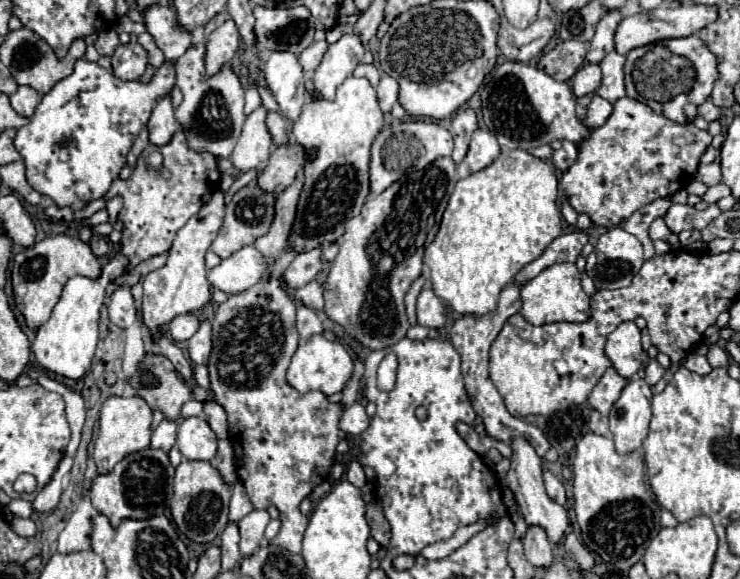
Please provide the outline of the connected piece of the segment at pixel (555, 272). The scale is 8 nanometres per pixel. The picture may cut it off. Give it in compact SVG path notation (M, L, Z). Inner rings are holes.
M557 263L541 271L535 279L523 285L521 301L523 301L521 313L533 325L545 325L545 323L557 323L557 321L583 323L591 315L589 297L581 287L581 275L575 263Z

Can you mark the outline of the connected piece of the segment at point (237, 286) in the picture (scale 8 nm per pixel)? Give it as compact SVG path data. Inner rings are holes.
M249 245L223 259L217 267L209 269L207 279L213 289L221 289L229 295L243 293L267 271L267 263L261 259L261 253Z

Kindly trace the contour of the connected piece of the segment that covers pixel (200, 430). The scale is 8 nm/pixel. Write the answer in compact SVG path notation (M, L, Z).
M187 417L177 427L177 447L187 459L211 461L217 453L217 435L203 417Z

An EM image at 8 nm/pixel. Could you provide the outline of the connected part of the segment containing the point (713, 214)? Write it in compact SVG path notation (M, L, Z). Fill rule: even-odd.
M716 203L710 204L705 211L697 211L691 205L671 205L663 219L673 233L681 233L683 229L703 229L720 214Z

